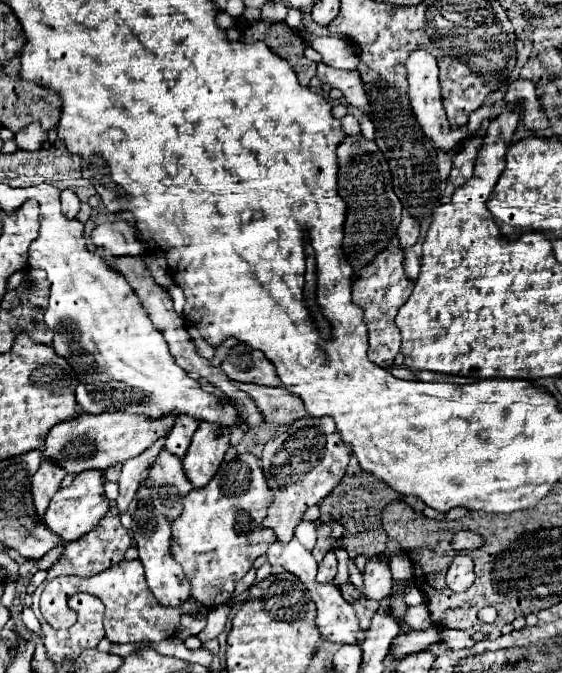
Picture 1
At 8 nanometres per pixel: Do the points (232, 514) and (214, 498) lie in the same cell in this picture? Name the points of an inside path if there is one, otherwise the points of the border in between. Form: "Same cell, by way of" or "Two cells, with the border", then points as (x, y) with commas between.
Same cell, by way of (214, 507)

